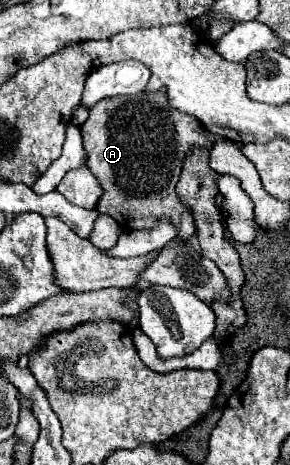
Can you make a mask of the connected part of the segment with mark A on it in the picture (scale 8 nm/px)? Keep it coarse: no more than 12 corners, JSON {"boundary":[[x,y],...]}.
{"boundary":[[166,94],[96,102],[80,130],[122,230],[194,234],[176,182],[202,122]]}

